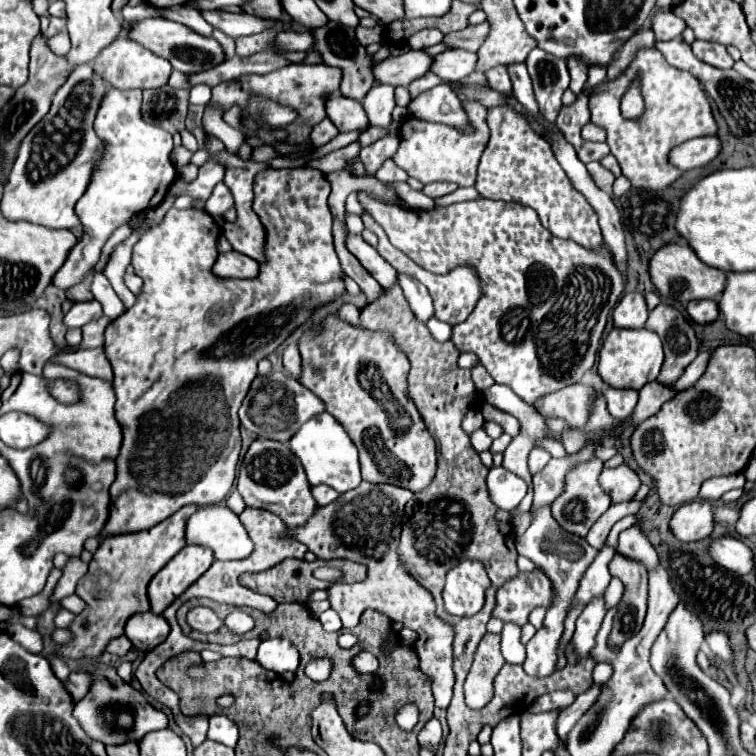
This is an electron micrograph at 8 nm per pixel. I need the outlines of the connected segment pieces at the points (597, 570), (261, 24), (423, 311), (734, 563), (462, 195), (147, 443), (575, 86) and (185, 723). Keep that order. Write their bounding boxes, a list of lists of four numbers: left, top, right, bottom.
[[568,544,616,612],[200,10,274,38],[398,274,434,324],[708,536,754,574],[436,188,482,206],[100,166,346,540],[568,56,588,92],[174,714,208,746]]

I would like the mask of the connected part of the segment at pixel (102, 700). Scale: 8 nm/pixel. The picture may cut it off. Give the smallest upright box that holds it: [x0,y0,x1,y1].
[74,666,168,744]

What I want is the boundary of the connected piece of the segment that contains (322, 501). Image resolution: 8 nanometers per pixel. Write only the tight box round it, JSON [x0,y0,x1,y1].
[312,484,340,506]

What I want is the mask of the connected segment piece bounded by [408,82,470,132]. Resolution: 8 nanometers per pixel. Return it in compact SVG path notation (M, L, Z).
M446 82L422 92L416 100L410 102L408 112L412 116L428 120L428 122L448 124L448 126L454 126L454 128L460 128L466 132L470 130L462 104L460 104L458 96L452 92L452 88L448 88Z

